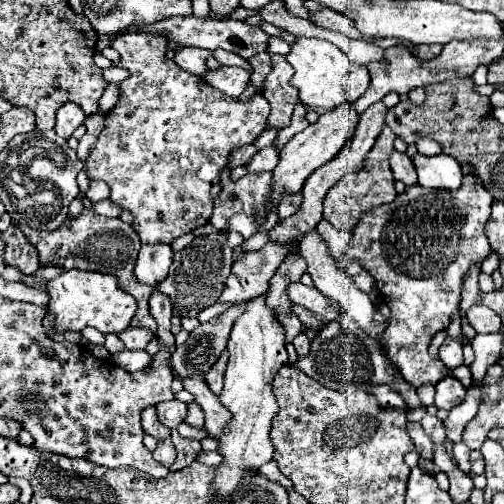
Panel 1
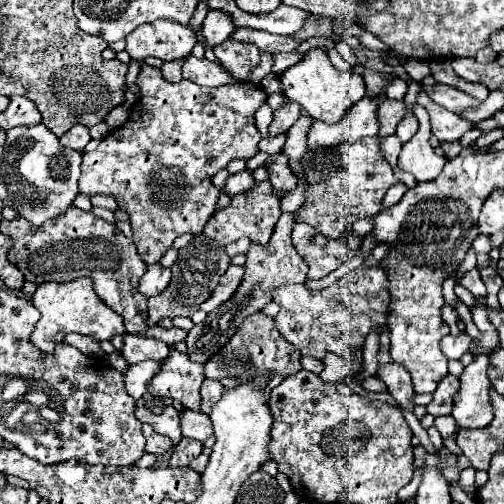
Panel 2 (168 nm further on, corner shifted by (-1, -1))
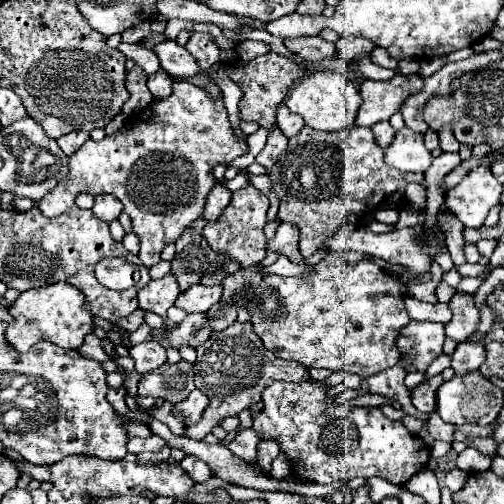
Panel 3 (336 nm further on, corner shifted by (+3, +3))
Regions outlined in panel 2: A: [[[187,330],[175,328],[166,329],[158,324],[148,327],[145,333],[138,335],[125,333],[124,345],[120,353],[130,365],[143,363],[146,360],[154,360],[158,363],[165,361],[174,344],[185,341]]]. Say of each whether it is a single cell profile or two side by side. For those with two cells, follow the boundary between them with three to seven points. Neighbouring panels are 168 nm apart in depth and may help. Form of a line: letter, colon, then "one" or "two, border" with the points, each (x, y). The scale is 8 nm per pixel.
A: two, border (138, 335), (158, 338), (169, 347)

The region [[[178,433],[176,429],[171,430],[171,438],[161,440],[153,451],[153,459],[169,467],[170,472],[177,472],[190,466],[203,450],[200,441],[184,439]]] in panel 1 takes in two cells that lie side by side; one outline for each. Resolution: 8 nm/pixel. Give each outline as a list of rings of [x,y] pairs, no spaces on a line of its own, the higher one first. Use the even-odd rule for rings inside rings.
[[[176,429],[171,430],[171,441],[175,445],[177,457],[174,464],[169,467],[170,472],[177,472],[190,466],[193,461],[196,461],[198,455],[202,453],[202,445],[196,439],[184,439]]]
[[[166,438],[157,443],[156,450],[153,451],[153,459],[157,463],[165,465],[165,467],[171,467],[174,464],[174,460],[177,457],[177,452],[171,438]]]

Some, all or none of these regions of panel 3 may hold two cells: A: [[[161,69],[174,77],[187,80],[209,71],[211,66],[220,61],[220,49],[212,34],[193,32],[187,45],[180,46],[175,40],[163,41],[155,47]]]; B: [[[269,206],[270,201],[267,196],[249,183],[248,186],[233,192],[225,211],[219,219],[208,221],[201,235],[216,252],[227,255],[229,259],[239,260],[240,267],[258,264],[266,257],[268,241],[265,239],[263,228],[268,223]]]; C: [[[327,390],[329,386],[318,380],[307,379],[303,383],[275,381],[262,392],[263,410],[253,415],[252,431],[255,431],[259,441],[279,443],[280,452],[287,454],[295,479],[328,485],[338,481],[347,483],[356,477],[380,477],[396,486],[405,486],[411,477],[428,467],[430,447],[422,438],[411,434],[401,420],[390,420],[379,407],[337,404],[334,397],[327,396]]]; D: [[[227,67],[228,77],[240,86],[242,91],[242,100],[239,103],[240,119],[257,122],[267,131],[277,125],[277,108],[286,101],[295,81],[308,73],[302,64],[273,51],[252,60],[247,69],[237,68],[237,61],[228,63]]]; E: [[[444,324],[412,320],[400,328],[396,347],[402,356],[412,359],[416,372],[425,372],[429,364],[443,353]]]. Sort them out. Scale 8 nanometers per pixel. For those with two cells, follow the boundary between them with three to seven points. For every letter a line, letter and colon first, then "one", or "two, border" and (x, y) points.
A: two, border (185, 46), (195, 58), (202, 70)
B: one
C: one
D: one
E: one

